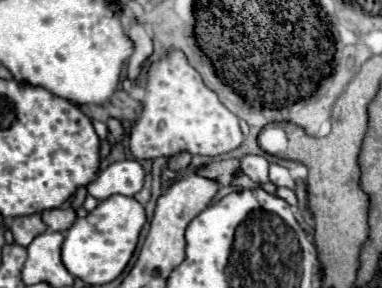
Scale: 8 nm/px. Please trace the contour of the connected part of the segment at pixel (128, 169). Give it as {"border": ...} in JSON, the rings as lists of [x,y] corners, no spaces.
{"border":[[[122,160],[110,164],[96,182],[88,184],[88,194],[96,200],[106,200],[114,194],[134,196],[144,184],[144,170],[136,160]]]}

